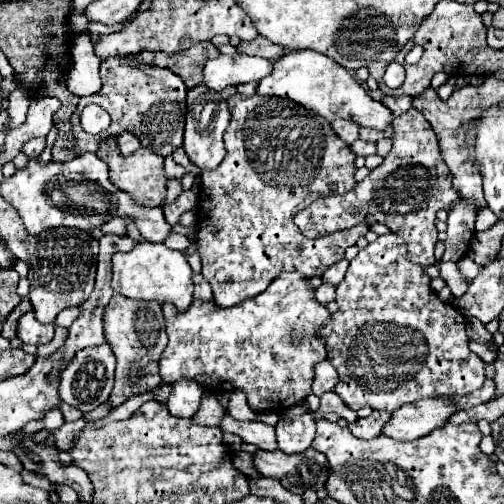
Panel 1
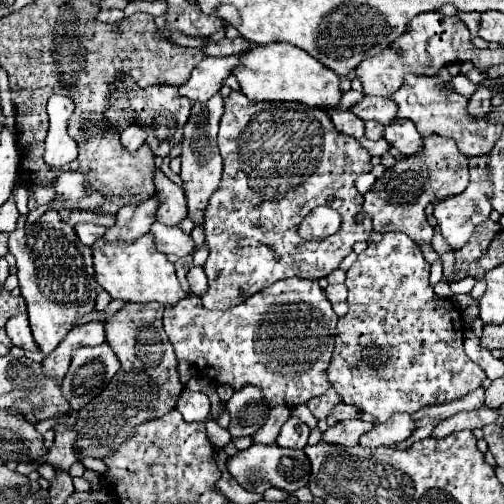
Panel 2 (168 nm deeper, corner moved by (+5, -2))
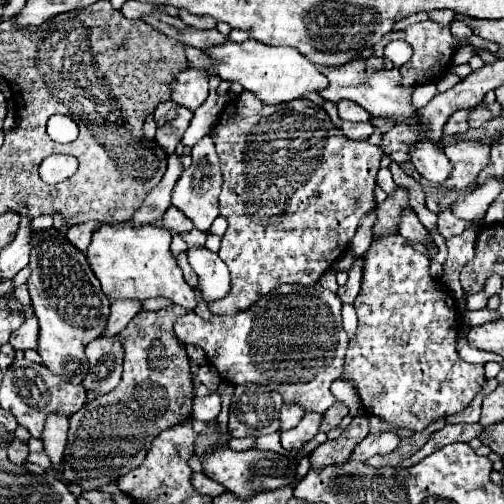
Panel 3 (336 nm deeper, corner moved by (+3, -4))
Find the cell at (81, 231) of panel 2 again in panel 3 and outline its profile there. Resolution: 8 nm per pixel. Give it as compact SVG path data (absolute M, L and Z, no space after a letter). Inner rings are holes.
M87 221L87 223L83 223L83 225L69 227L69 229L67 229L67 239L69 239L69 243L73 243L79 251L85 253L87 247L89 247L89 243L91 243L91 233L95 231L95 227L97 227L95 221Z

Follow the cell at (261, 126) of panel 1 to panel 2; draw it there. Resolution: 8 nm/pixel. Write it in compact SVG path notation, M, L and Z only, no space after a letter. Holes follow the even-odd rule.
M233 91L225 99L217 145L223 157L223 177L219 189L211 195L203 223L205 243L209 247L209 257L203 269L209 279L209 289L201 299L207 309L231 309L285 277L327 277L339 267L341 259L351 253L357 241L369 239L373 229L371 217L363 211L363 195L355 189L353 181L357 175L373 169L371 157L357 139L343 135L333 127L327 111L309 109L301 103L255 103L241 91ZM317 205L337 209L343 219L341 229L323 241L303 241L297 235L297 227Z

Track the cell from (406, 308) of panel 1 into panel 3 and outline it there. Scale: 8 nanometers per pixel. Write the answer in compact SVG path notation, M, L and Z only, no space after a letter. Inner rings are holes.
M399 233L377 239L365 253L363 285L353 303L359 317L359 329L357 337L349 341L343 375L355 381L367 413L389 421L397 429L423 431L429 423L463 411L485 383L483 365L465 363L457 353L457 307L429 275L429 265L429 257L407 245Z

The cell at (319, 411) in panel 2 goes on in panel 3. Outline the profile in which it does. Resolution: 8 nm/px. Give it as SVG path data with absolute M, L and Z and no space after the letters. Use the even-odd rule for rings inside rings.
M335 403L335 405L323 415L321 431L323 431L323 433L329 433L331 429L335 429L335 427L341 423L341 419L343 419L345 415L349 415L347 405L345 405L345 403Z

